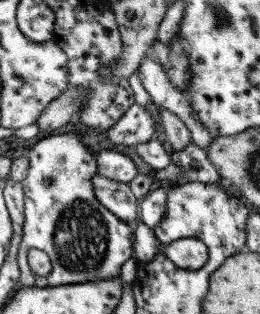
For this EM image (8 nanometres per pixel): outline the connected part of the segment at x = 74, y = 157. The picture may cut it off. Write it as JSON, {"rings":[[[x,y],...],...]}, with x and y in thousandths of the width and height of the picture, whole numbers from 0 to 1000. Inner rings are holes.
{"rings":[[[265,417],[212,430],[154,430],[104,481],[104,557],[81,580],[92,627],[92,682],[85,704],[85,758],[62,831],[77,863],[69,895],[85,911],[219,914],[288,901],[350,898],[365,889],[427,889],[458,873],[469,838],[508,818],[508,713],[450,697],[412,662],[396,659],[358,608],[350,561],[373,551],[365,519],[369,478],[342,475],[319,439]],[[104,793],[150,793],[188,818],[196,860],[158,879],[135,873],[104,838]]]}

